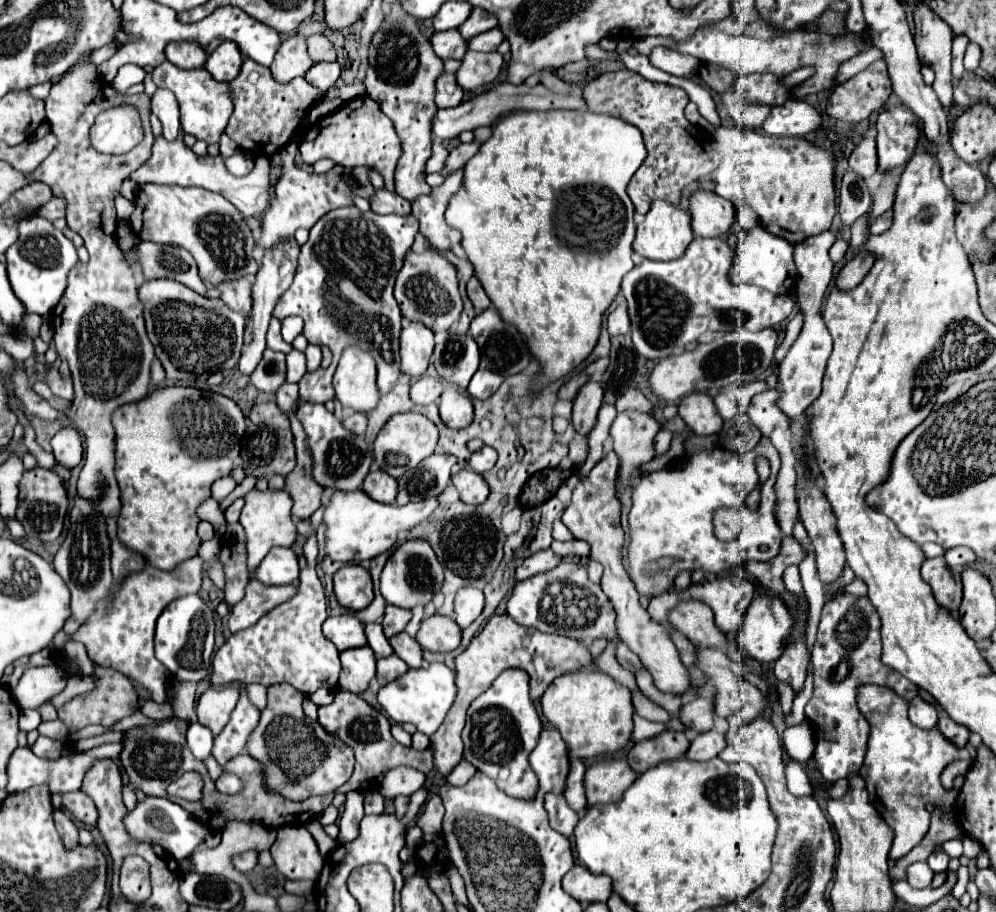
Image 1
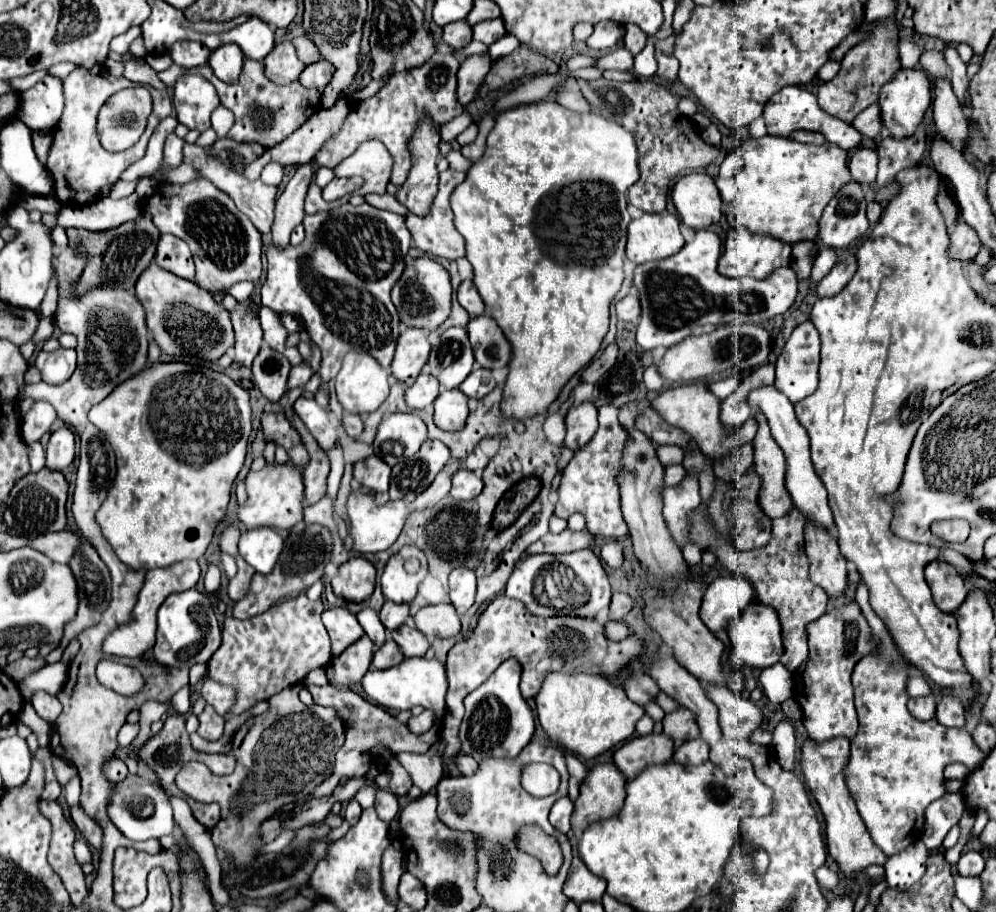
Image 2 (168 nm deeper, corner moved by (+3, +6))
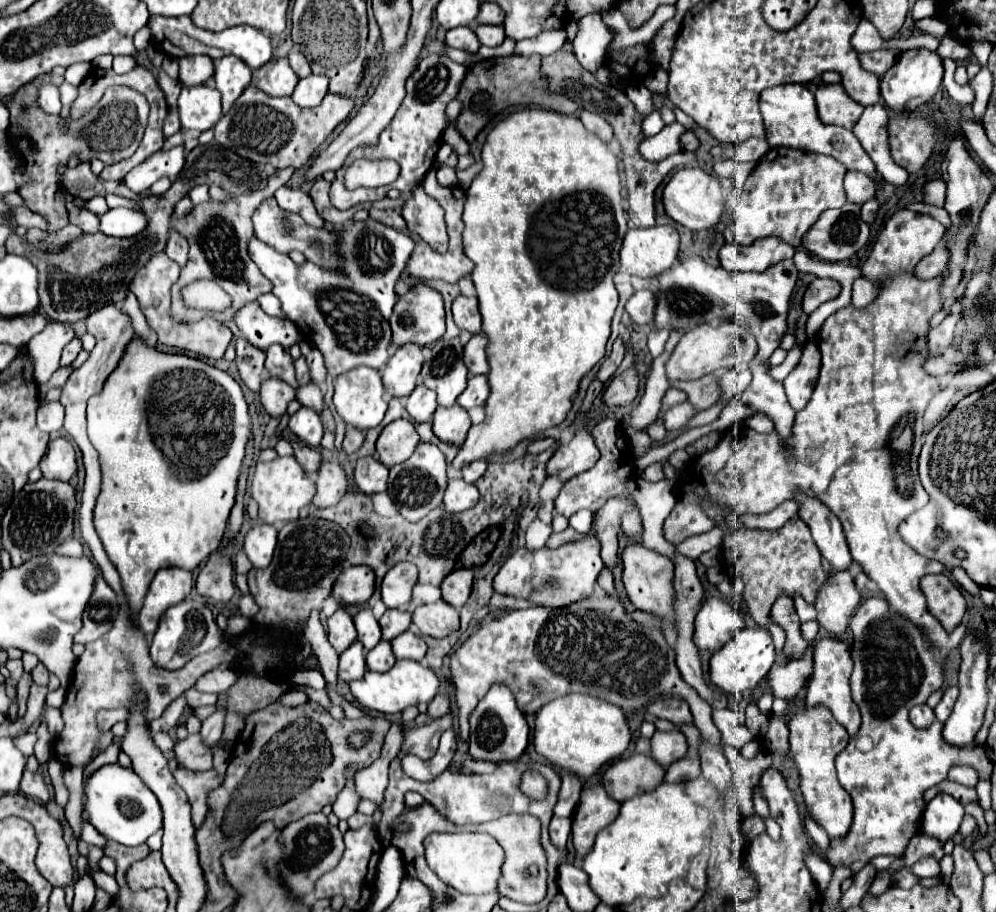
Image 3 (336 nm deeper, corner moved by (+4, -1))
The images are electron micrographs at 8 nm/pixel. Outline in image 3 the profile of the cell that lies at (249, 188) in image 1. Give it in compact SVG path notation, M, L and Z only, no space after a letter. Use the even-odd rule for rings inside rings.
M274 198L264 200L258 206L260 212L254 212L254 234L258 240L262 240L264 244L276 248L278 252L288 254L290 250L300 250L306 260L320 264L320 266L328 266L328 268L336 268L338 266L338 256L336 256L336 234L334 230L316 230L312 226L308 226L298 214L286 212L282 210Z

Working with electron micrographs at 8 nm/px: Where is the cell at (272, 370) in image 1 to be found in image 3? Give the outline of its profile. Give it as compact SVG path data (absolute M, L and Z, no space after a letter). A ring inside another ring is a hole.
M266 378L260 388L260 402L266 412L274 418L280 418L286 412L288 402L294 398L296 390L278 378Z

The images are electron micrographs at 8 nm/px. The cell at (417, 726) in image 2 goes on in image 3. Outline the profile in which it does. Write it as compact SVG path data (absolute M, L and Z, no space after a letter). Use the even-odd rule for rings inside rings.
M438 694L430 704L428 704L428 716L430 720L436 720L436 718L442 718L450 712L450 704L448 704L448 698L444 694Z

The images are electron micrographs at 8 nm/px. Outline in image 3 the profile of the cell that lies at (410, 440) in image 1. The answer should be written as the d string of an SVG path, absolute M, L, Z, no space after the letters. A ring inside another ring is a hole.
M394 420L380 432L380 436L376 440L378 460L386 468L390 468L390 466L394 466L398 462L404 462L416 450L418 442L420 442L420 436L414 430L412 422Z

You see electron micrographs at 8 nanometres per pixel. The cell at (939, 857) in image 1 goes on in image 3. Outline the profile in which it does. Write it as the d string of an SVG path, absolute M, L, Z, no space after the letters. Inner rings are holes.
M938 794L926 806L922 832L940 842L946 842L958 832L962 816L964 816L964 806L956 798L952 798L950 794Z

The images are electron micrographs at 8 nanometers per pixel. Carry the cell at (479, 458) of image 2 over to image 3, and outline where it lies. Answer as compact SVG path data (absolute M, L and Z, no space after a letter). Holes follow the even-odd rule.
M476 460L476 462L472 462L472 464L468 464L468 466L464 466L462 468L462 478L466 480L466 482L476 482L484 472L486 472L486 460Z

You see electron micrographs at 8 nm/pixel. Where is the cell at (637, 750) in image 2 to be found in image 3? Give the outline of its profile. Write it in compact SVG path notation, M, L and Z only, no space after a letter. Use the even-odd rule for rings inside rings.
M634 752L624 760L612 762L604 772L602 784L614 800L626 802L636 794L654 790L662 780L664 768L652 756Z

